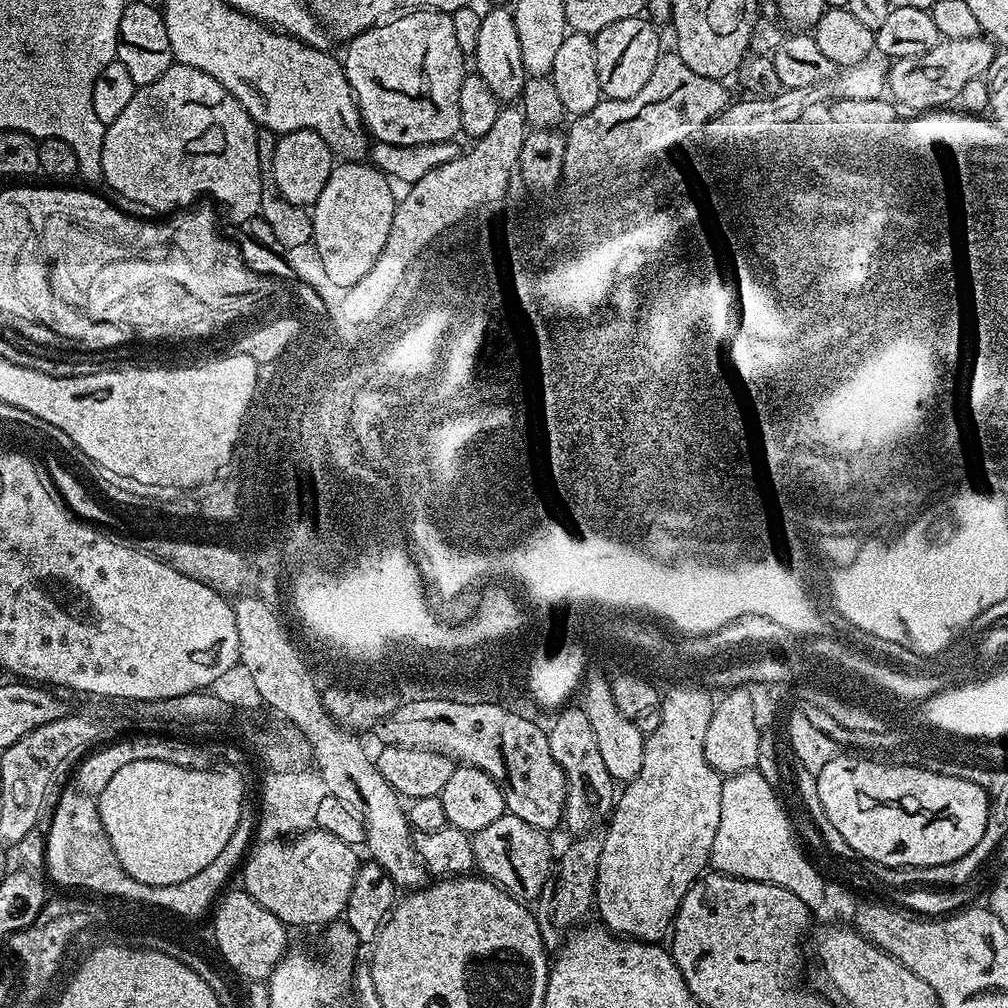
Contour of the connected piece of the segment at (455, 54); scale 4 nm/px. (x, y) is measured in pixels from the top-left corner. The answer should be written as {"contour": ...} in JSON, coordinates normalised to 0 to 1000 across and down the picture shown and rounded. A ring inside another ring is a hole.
{"contour":[[[405,10],[390,15],[344,41],[342,48],[341,72],[353,94],[361,126],[376,142],[439,143],[456,131],[454,93],[462,74],[462,58],[454,50],[445,13]]]}

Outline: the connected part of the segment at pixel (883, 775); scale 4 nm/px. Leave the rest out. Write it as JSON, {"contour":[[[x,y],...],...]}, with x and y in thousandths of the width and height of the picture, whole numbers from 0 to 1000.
{"contour":[[[829,750],[827,753],[810,770],[813,774],[813,784],[810,790],[815,794],[815,801],[819,810],[823,812],[825,818],[835,827],[835,830],[846,841],[850,850],[857,852],[857,855],[875,856],[883,860],[923,860],[935,859],[938,856],[944,856],[947,852],[954,851],[960,847],[966,839],[974,832],[974,827],[979,821],[981,808],[981,790],[979,786],[974,785],[973,781],[967,782],[964,776],[957,774],[936,774],[933,768],[922,767],[900,767],[899,764],[891,764],[888,760],[871,760],[869,758],[857,758],[855,752],[835,752]]]}

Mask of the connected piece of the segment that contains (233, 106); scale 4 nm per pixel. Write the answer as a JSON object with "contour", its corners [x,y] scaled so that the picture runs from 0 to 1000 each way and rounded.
{"contour":[[[172,63],[161,77],[136,87],[125,109],[117,113],[113,122],[104,126],[101,141],[102,182],[108,183],[121,197],[140,202],[151,210],[167,210],[163,212],[186,207],[197,199],[194,198],[197,194],[207,194],[235,218],[235,223],[241,224],[258,209],[255,126],[224,85],[212,81],[212,77],[200,69]]]}

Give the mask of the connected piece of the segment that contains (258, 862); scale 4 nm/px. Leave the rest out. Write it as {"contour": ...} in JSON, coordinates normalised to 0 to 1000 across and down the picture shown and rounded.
{"contour":[[[315,820],[299,824],[293,831],[254,837],[240,857],[240,881],[252,891],[252,895],[264,899],[264,903],[284,919],[324,919],[340,910],[347,883],[351,883],[353,864],[359,856],[353,845],[350,838],[339,835],[339,831],[331,831],[331,827],[323,827]]]}

